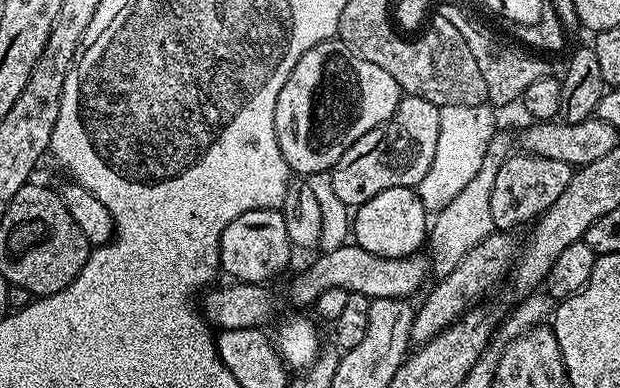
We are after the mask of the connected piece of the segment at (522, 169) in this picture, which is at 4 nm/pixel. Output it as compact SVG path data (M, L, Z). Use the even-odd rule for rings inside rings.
M512 154L498 171L494 179L493 192L490 195L490 213L493 216L495 230L510 233L511 228L519 228L522 224L530 225L543 215L553 202L569 186L572 167L565 162L557 162L557 158L541 158L526 154Z

